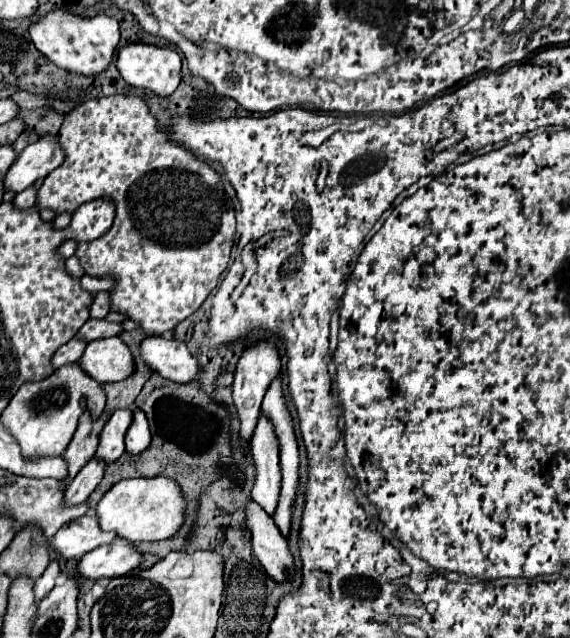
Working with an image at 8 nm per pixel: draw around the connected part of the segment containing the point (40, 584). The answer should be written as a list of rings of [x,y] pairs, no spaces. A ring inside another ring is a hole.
[[[53,559],[43,575],[35,581],[35,587],[33,587],[35,599],[43,599],[55,587],[57,577],[59,577],[59,565],[57,565],[57,559]]]

